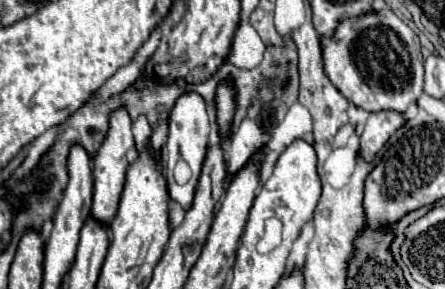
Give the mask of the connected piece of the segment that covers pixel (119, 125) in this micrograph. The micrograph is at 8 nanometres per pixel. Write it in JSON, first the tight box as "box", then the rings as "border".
{"box":[92,107,134,223],"border":[[[118,107],[110,113],[108,119],[108,131],[106,137],[94,157],[94,201],[92,201],[92,215],[96,219],[100,219],[102,223],[110,223],[112,217],[116,215],[118,209],[118,199],[124,187],[124,177],[126,177],[126,167],[128,167],[128,159],[126,153],[128,149],[134,147],[134,137],[132,137],[132,119],[126,111],[126,107]]]}

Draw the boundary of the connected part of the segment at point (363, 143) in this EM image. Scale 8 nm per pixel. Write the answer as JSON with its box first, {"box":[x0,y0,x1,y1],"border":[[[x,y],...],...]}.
{"box":[360,111,404,161],"border":[[[376,111],[370,115],[364,133],[360,135],[360,155],[366,161],[372,161],[376,153],[384,147],[392,133],[396,133],[404,123],[402,113],[398,111]]]}

